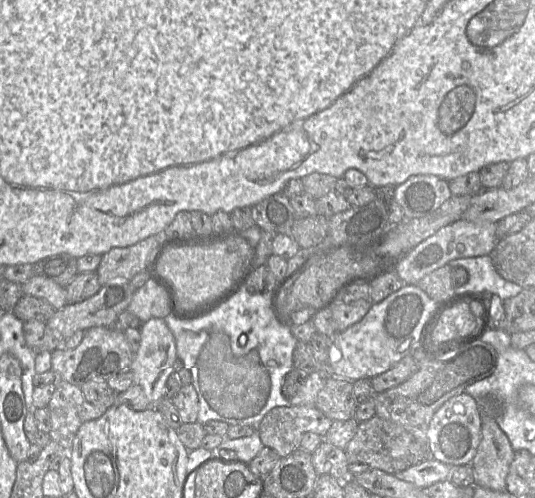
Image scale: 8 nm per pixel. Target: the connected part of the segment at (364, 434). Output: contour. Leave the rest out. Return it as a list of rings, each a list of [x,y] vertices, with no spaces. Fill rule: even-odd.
[[[376,414],[367,421],[359,423],[354,437],[344,449],[347,457],[349,478],[351,475],[369,469],[380,469],[389,474],[395,474],[420,462],[433,458],[429,440],[418,440],[400,424],[383,419]]]

